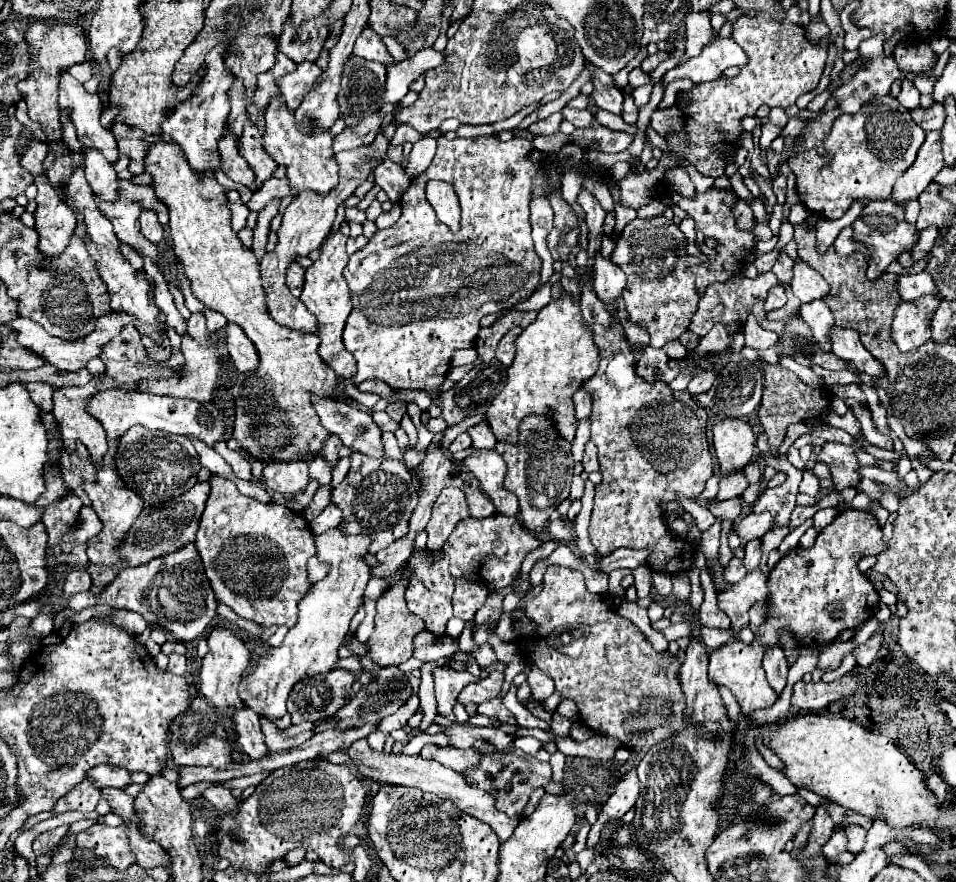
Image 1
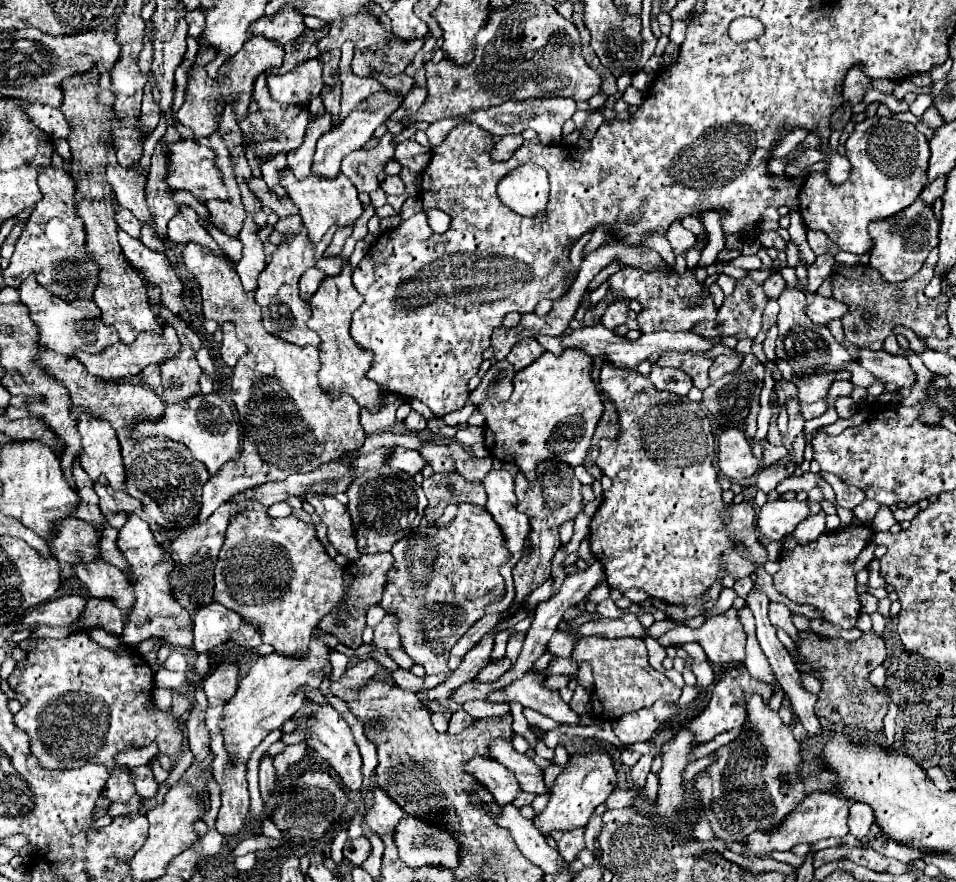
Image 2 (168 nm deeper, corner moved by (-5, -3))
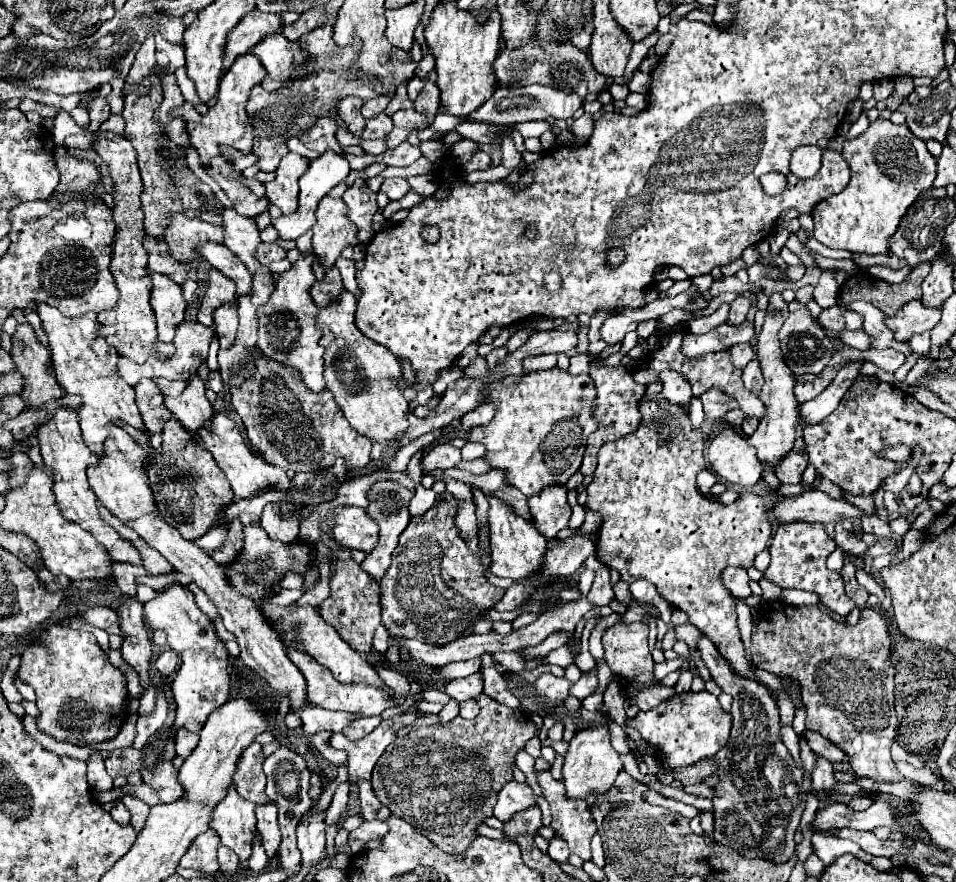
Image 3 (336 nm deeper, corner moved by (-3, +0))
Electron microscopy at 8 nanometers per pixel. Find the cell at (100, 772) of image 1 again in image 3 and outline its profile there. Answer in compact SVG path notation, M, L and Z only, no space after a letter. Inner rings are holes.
M162 761L162 765L158 763L154 767L142 767L140 775L142 781L158 793L162 803L170 803L176 801L176 797L182 797L182 787L178 785L178 775L170 761Z

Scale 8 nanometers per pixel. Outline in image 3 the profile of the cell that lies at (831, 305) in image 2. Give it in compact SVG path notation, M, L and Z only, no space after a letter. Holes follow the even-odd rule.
M832 305L828 309L822 309L822 313L818 315L818 323L828 331L840 331L840 329L858 331L862 329L862 315L856 311L844 309L840 305Z

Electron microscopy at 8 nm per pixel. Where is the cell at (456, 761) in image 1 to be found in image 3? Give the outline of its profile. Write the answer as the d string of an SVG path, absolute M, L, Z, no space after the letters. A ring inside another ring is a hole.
M508 781L500 791L498 791L498 803L494 807L494 817L500 821L506 821L512 817L516 811L526 809L528 805L534 805L532 799L532 787L528 783L518 783L518 781Z

